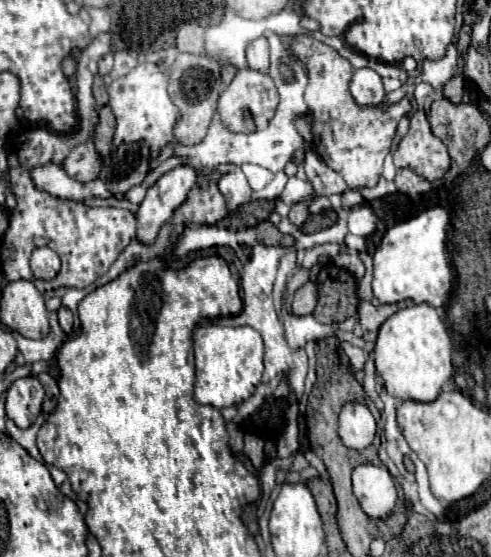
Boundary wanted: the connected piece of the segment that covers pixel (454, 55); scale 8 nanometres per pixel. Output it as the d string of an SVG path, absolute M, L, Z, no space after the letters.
M455 44L446 49L446 55L440 59L426 59L424 71L416 81L430 83L434 89L444 87L446 81L450 81L458 71L458 51Z

